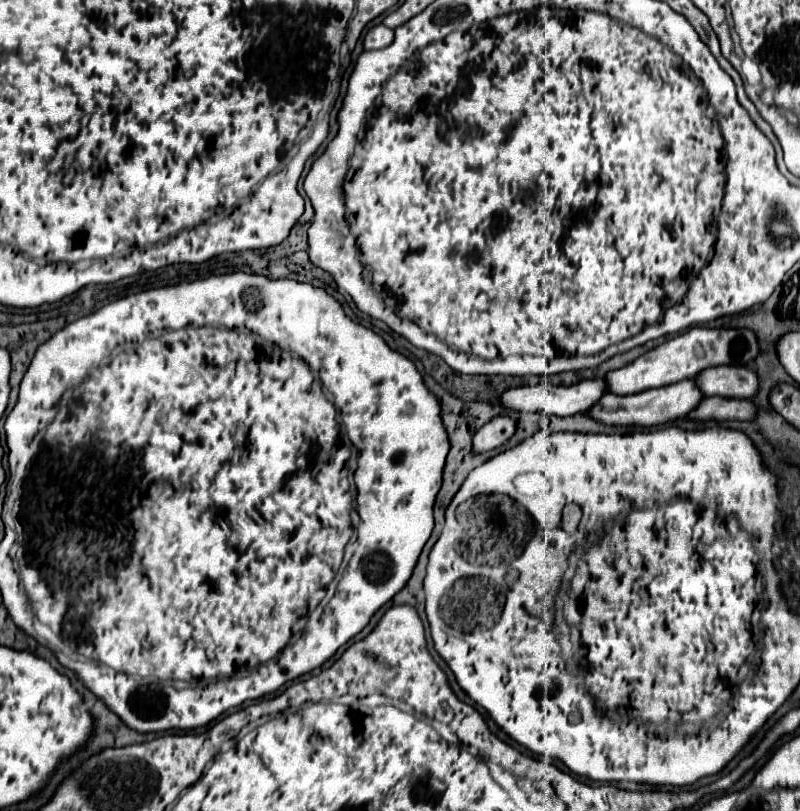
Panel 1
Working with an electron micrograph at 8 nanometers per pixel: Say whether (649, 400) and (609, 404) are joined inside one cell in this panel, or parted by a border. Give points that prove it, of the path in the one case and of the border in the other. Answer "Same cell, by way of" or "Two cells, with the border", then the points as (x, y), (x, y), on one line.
Same cell, by way of (629, 402)

